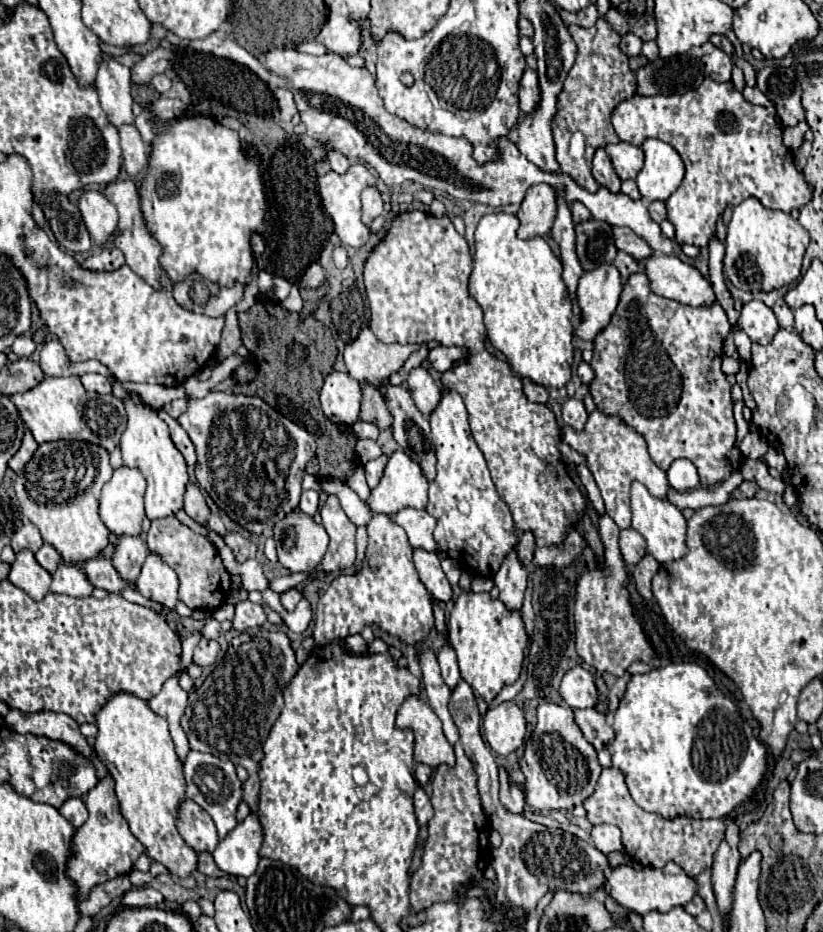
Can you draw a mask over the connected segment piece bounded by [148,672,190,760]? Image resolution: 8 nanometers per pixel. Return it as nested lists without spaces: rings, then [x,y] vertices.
[[[182,672],[174,674],[162,688],[162,692],[154,698],[148,700],[148,706],[162,718],[168,720],[170,724],[170,734],[172,734],[172,740],[176,744],[176,752],[180,756],[180,760],[186,758],[190,746],[188,746],[188,740],[186,740],[186,734],[180,726],[180,718],[182,718],[182,712],[186,708],[186,702],[188,702],[188,694],[180,688],[178,684],[178,678],[180,678]]]

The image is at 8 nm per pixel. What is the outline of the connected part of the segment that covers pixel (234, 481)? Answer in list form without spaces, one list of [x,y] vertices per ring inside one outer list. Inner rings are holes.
[[[208,392],[204,398],[192,398],[188,410],[178,418],[178,424],[188,432],[196,446],[196,480],[210,494],[216,506],[226,512],[230,520],[246,528],[250,534],[260,536],[264,530],[274,528],[278,520],[284,520],[298,508],[302,494],[302,478],[306,464],[316,454],[316,440],[302,426],[284,418],[280,412],[270,408],[262,398]]]

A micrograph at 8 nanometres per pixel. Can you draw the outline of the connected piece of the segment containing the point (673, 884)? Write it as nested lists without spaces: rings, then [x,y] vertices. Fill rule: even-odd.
[[[668,862],[664,868],[642,868],[642,870],[634,870],[632,866],[612,868],[608,872],[608,884],[610,884],[610,896],[616,902],[642,916],[650,910],[668,912],[674,906],[686,906],[696,894],[696,880],[688,876],[674,862]]]

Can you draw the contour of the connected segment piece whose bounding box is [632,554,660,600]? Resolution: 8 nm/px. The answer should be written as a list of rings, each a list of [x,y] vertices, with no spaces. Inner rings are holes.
[[[646,554],[636,566],[634,566],[634,572],[632,572],[632,576],[634,576],[634,582],[636,582],[636,590],[642,594],[642,598],[646,598],[646,600],[652,600],[654,596],[652,596],[652,586],[650,586],[650,582],[652,582],[652,578],[654,578],[654,574],[658,572],[658,568],[660,568],[660,564],[654,560],[654,556],[650,556],[650,554]]]

